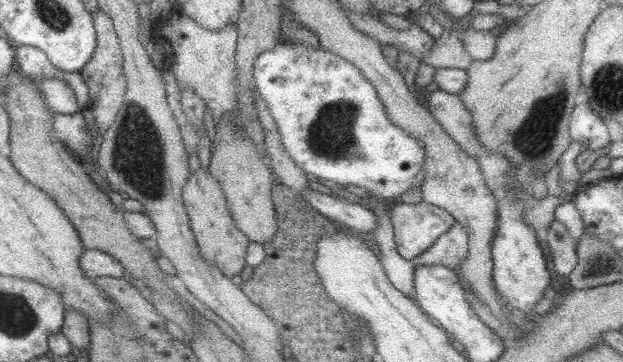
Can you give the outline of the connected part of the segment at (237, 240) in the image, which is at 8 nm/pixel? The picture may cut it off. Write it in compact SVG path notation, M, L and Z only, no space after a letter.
M199 168L187 179L182 198L190 219L192 232L203 258L216 264L225 276L233 278L239 275L243 267L246 266L246 250L250 240L243 232L239 231L235 220L231 218L231 213L227 208L227 200L219 182L211 176L209 170Z

